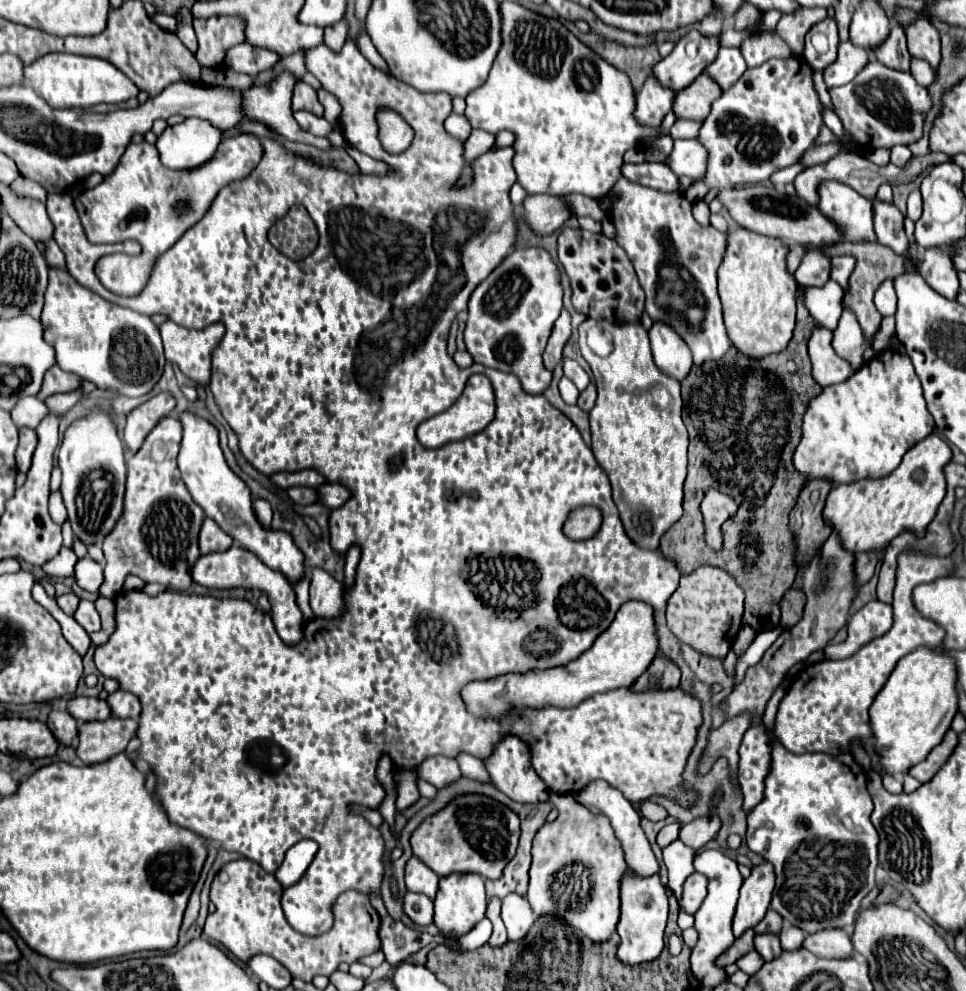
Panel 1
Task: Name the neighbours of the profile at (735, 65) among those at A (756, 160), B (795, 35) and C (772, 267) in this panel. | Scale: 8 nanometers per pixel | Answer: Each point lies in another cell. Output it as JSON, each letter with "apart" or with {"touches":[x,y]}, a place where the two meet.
{"A":{"touches":[736,80]},"B":"apart","C":"apart"}

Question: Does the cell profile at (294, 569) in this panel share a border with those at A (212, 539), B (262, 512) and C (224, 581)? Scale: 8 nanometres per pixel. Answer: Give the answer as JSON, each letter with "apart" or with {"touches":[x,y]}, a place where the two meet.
{"A":{"touches":[221,528]},"B":{"touches":[257,518]},"C":{"touches":[264,562]}}

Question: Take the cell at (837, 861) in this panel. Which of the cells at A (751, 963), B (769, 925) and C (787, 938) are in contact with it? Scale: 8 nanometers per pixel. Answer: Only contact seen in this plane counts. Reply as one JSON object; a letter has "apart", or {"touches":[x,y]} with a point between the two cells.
{"A":"apart","B":{"touches":[778,913]},"C":{"touches":[796,927]}}

